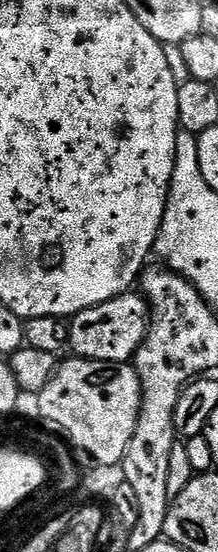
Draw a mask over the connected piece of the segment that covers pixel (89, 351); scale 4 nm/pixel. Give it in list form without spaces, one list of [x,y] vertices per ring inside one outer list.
[[[131,290],[108,302],[100,302],[100,306],[77,312],[69,325],[69,351],[75,357],[124,364],[133,361],[134,355],[142,349],[142,343],[146,341],[146,334],[150,331],[150,305],[137,291]]]

